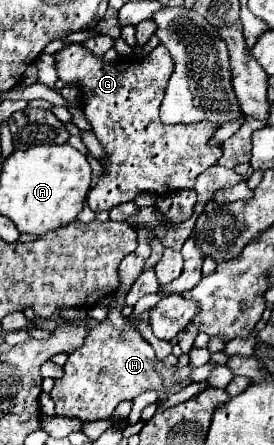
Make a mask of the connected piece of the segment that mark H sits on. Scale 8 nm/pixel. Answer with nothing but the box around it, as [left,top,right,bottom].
[51,229,193,421]

